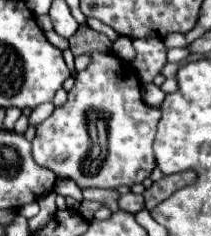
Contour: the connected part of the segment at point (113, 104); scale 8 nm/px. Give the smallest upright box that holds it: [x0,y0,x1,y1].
[33,53,161,189]

